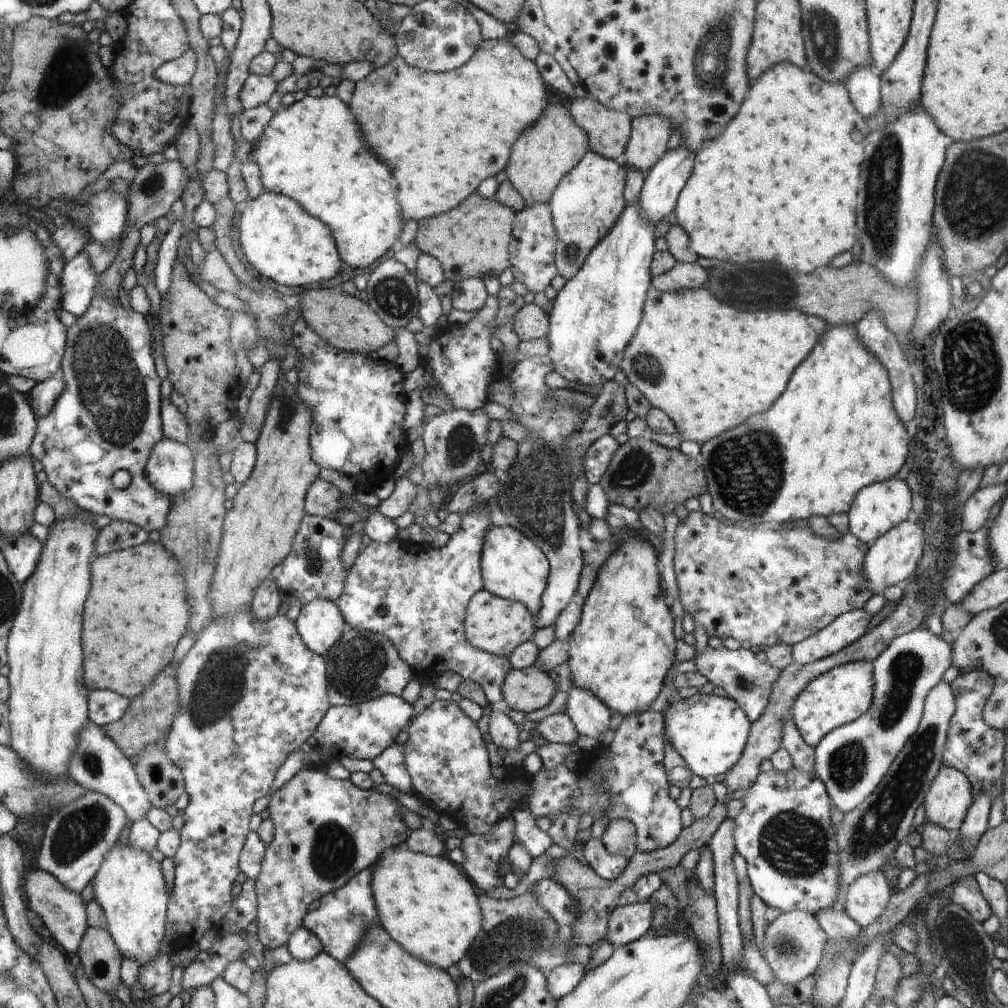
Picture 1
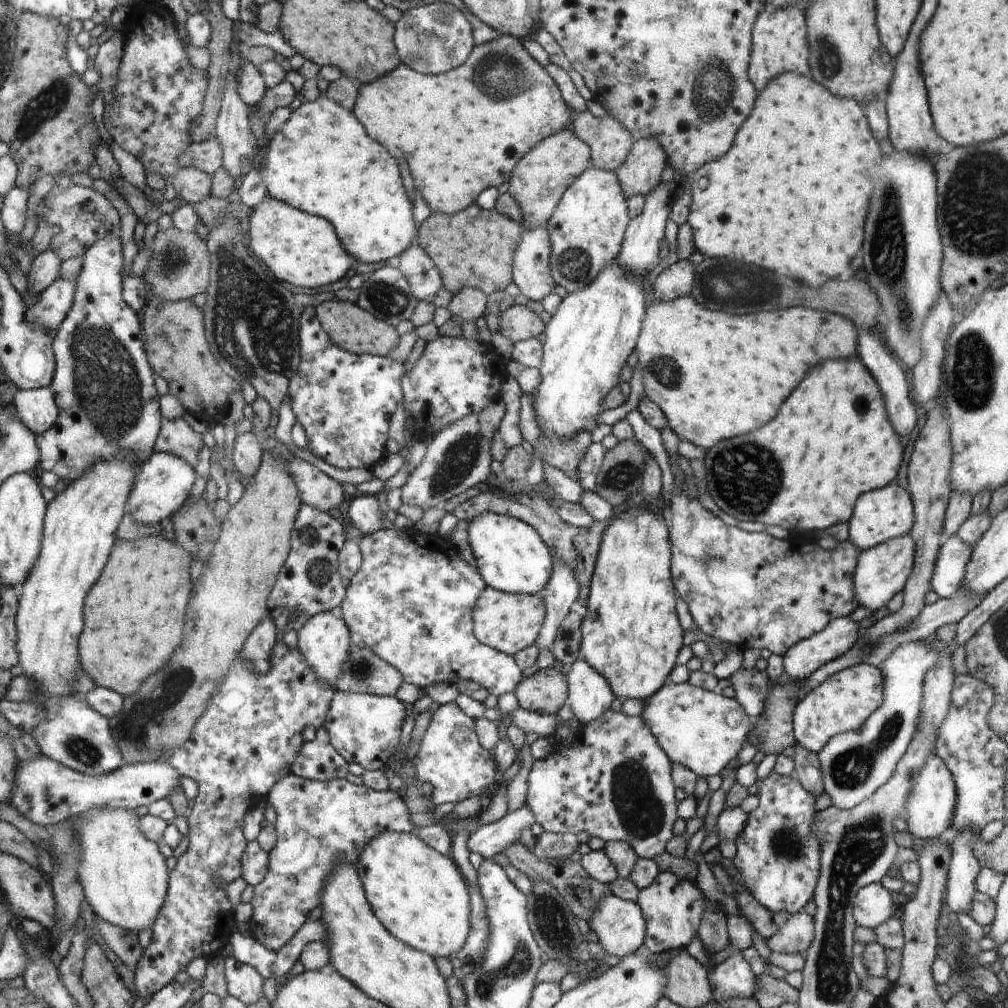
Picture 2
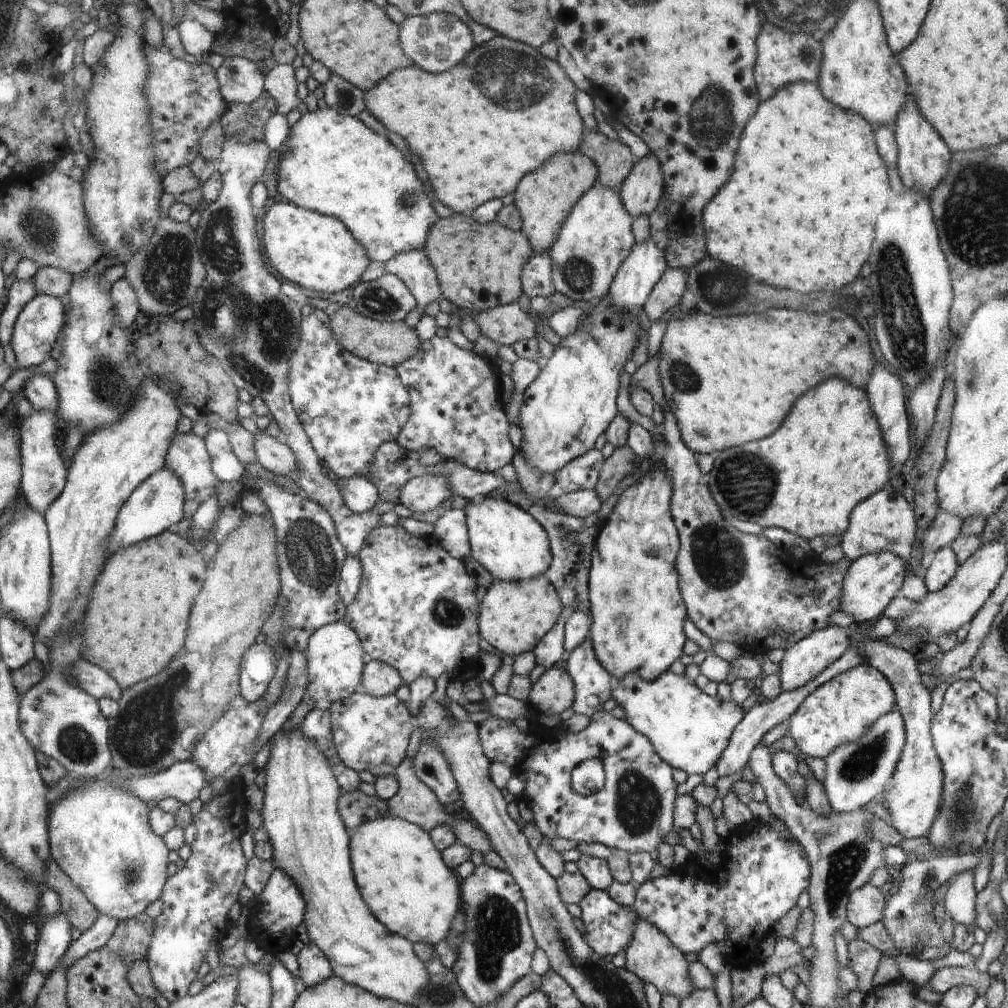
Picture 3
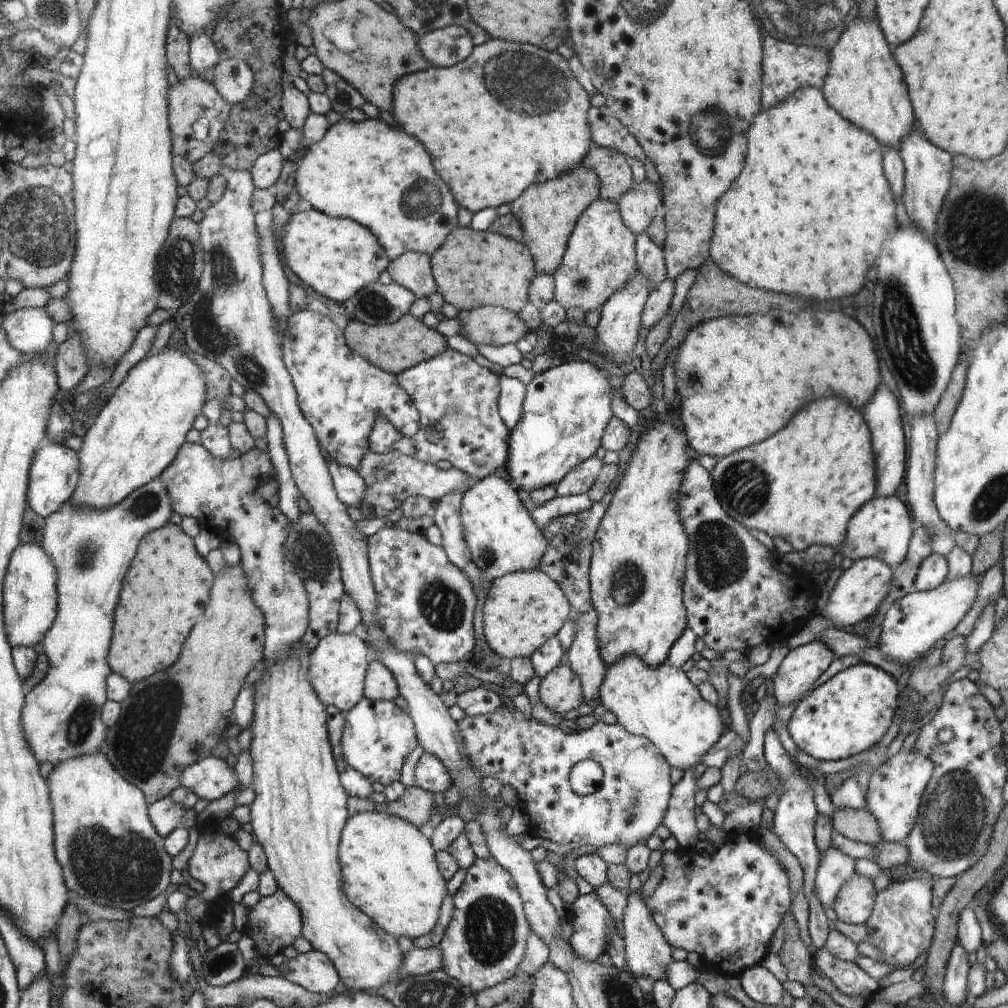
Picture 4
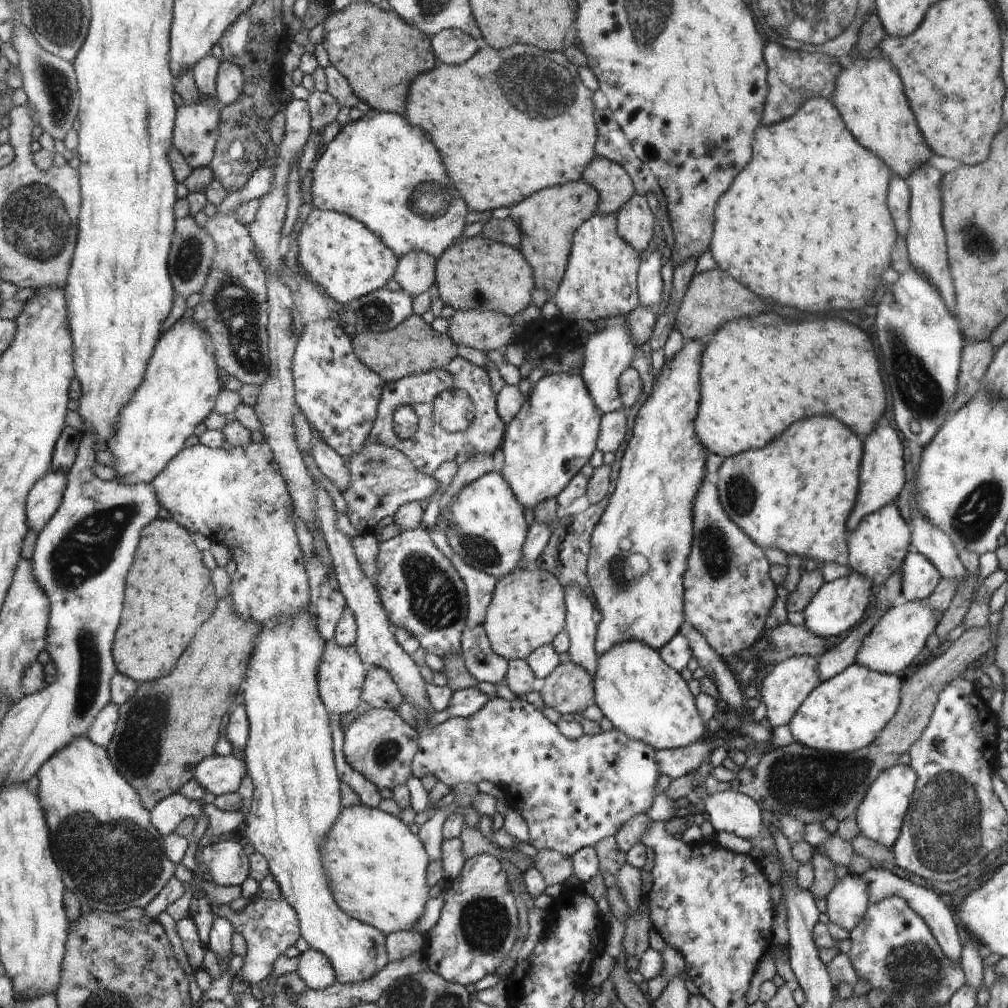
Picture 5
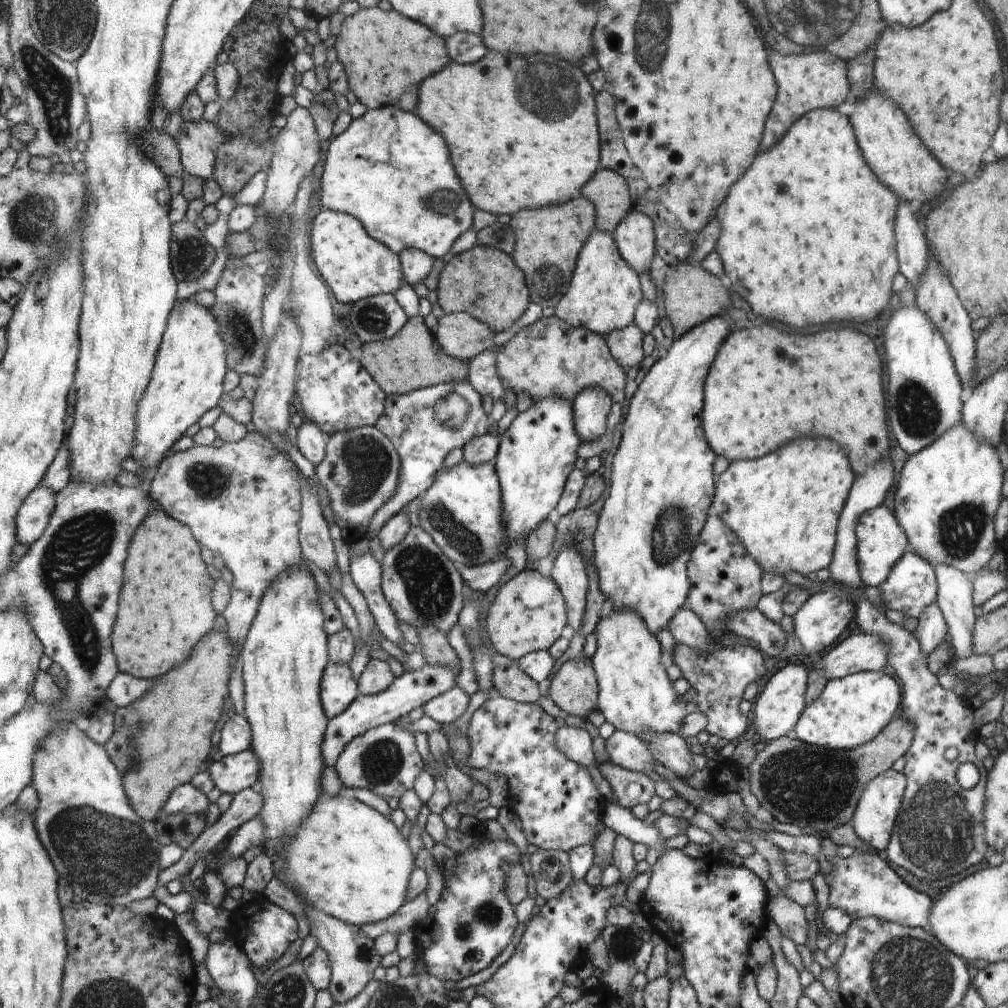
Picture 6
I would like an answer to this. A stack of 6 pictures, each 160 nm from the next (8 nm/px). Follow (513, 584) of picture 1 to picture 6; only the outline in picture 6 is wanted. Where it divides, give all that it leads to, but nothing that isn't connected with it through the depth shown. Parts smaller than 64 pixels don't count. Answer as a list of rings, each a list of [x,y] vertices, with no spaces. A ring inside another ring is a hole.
[[[462,459],[453,467],[444,467],[420,497],[418,526],[427,531],[451,560],[476,566],[500,556],[505,541],[505,516],[494,460],[474,464]]]

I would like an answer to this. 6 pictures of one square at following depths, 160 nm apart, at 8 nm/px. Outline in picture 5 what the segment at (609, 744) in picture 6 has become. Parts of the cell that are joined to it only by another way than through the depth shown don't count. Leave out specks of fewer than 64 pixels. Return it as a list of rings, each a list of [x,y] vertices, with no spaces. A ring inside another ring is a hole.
[[[708,739],[694,741],[688,747],[656,751],[658,770],[671,779],[694,772],[713,750],[707,746]]]

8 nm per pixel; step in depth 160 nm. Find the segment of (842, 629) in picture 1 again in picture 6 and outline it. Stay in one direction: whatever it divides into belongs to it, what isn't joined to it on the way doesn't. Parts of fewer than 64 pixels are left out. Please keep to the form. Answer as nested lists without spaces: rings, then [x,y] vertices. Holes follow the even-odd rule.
[[[786,664],[768,680],[764,690],[758,696],[753,712],[753,726],[758,740],[769,743],[776,741],[777,738],[793,735],[798,719],[805,709],[809,673],[802,666]]]

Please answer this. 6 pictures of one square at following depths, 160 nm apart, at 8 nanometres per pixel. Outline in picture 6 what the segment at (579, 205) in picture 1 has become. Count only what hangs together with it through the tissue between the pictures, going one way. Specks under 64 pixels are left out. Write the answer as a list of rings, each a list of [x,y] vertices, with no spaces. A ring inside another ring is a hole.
[[[595,230],[581,248],[569,289],[555,306],[554,316],[573,327],[582,327],[606,338],[613,331],[632,325],[634,310],[638,310],[640,300],[642,290],[636,271],[621,257],[613,237]]]

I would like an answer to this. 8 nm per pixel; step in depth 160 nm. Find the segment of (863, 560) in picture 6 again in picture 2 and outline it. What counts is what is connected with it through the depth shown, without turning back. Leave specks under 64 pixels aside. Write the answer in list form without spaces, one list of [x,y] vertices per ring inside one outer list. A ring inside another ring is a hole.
[[[897,484],[862,494],[856,502],[853,518],[848,523],[848,540],[861,552],[893,538],[910,535],[913,530],[912,524],[915,524],[914,515],[916,514],[916,512],[912,512],[912,501],[908,492]]]

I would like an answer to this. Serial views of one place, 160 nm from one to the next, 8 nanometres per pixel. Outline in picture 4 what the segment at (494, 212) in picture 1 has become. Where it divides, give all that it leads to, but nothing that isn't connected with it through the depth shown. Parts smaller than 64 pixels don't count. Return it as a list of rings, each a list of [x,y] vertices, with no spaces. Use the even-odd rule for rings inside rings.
[[[458,227],[450,234],[445,244],[432,254],[431,267],[437,292],[460,311],[484,305],[505,307],[515,313],[526,310],[530,306],[530,285],[538,273],[532,251],[524,243],[472,227]]]

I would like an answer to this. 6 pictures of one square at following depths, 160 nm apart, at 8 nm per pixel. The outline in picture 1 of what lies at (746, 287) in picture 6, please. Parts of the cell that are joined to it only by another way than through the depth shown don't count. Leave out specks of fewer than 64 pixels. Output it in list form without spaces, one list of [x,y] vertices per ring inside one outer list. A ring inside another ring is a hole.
[[[788,61],[774,65],[758,80],[752,82],[738,114],[726,125],[721,136],[709,141],[694,154],[693,174],[678,198],[675,209],[678,225],[690,234],[690,238],[694,238],[694,250],[698,250],[698,258],[712,259],[716,262],[732,261],[734,265],[742,265],[748,261],[775,262],[782,264],[784,268],[794,268],[802,275],[809,275],[818,270],[818,267],[828,266],[834,256],[850,250],[856,242],[854,236],[854,226],[857,223],[854,222],[856,218],[854,208],[857,208],[856,186],[862,164],[862,150],[867,145],[864,136],[866,124],[856,109],[845,85],[826,82],[812,70],[802,70],[801,67]]]

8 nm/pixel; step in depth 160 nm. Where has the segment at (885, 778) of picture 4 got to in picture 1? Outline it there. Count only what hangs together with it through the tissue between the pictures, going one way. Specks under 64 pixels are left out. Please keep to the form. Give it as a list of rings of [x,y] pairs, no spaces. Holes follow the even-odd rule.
[[[942,764],[923,802],[926,821],[953,834],[964,824],[973,800],[973,790],[966,775]]]

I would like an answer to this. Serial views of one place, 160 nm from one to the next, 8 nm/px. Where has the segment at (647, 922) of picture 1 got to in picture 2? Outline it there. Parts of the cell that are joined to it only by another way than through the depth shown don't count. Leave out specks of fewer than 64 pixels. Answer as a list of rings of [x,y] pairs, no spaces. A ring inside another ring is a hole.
[[[612,894],[599,900],[594,912],[589,918],[589,928],[598,936],[598,948],[605,951],[606,955],[619,956],[620,958],[633,955],[643,949],[645,941],[645,917],[641,907],[635,902],[625,901]]]

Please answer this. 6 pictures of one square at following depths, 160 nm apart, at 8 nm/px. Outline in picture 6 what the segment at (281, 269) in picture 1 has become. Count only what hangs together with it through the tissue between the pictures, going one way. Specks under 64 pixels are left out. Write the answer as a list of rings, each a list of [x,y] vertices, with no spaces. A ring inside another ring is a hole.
[[[323,208],[311,224],[316,266],[321,278],[340,302],[351,304],[380,293],[394,295],[402,287],[405,278],[398,252],[374,239],[360,220],[346,213]]]

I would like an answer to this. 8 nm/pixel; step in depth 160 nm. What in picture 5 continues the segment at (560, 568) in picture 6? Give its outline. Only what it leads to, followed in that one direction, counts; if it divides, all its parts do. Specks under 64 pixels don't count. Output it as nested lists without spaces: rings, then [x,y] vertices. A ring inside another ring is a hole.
[[[576,585],[565,587],[567,610],[565,631],[569,636],[571,661],[578,663],[595,675],[598,655],[595,651],[597,624],[594,623],[594,608],[583,590]]]

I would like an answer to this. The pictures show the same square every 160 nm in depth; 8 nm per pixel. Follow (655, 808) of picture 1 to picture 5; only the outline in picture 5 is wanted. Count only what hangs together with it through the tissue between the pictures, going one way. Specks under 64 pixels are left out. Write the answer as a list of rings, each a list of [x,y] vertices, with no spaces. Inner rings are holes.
[[[497,696],[486,701],[479,711],[476,711],[472,716],[450,717],[448,720],[435,725],[426,725],[420,729],[420,748],[412,762],[412,774],[421,779],[429,775],[435,776],[440,782],[444,782],[446,786],[460,785],[462,783],[475,784],[483,780],[494,782],[502,788],[508,790],[508,804],[524,817],[529,828],[528,842],[539,850],[552,849],[562,854],[565,857],[571,857],[577,850],[585,847],[594,847],[600,840],[607,836],[612,836],[622,826],[622,824],[634,814],[645,813],[652,804],[656,788],[656,781],[660,771],[658,770],[656,750],[649,744],[642,741],[631,739],[629,735],[625,735],[622,731],[612,729],[610,731],[601,731],[596,735],[582,735],[578,740],[568,740],[562,733],[559,732],[556,723],[552,723],[542,711],[537,709],[531,702],[520,698],[514,700],[504,700]]]

